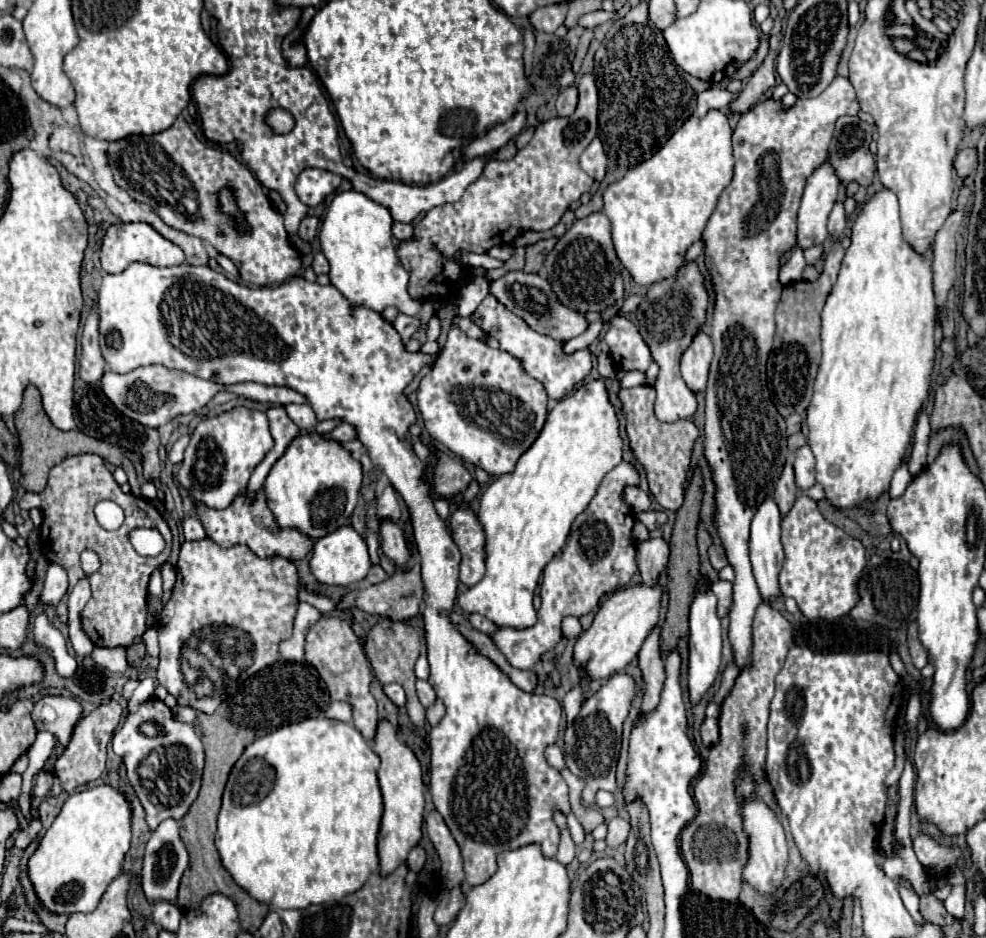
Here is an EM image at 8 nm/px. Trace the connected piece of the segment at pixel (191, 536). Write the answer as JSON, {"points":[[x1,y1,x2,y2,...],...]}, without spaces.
{"points":[[183,519,183,533,185,533,185,541,201,541,207,537,201,521,197,519]]}

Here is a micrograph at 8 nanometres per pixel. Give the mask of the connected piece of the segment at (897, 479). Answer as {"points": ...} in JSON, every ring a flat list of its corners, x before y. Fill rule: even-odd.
{"points":[[903,463,903,465,895,471,895,475,893,475,889,497,891,497,891,499,901,497,901,495,905,493,905,489,907,489,907,485,909,485,909,481,911,481,911,479,913,479,913,477,911,477,911,475,909,475,909,471,907,471,907,463]]}

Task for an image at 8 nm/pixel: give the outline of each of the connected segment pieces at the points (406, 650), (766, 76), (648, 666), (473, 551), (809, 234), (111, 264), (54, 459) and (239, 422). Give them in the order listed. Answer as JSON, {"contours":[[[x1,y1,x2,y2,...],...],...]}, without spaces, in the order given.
{"contours":[[[381,619,379,623,375,623,369,631,367,631,367,639,365,639,365,655,373,667,375,677,381,683,399,683,403,685,405,693,407,693,407,703,405,709,413,721,415,727,423,727,425,725,425,707,417,701,415,695,415,661,419,657,419,635,417,631,401,621,391,621,391,619]],[[771,43,769,55,763,61,763,65,747,81,747,85,739,93,739,97,731,101,731,105,729,105,731,113,747,113,753,105,757,105,767,95,767,91,771,91,775,87,775,59,777,59,777,53,779,53,777,45]],[[655,625,641,651,639,651,639,667,641,667,641,677,643,677,643,705,641,711,649,713,657,707,659,703,659,693,665,681,665,671,663,671,663,649,661,649,661,627]],[[457,509,449,519,453,541,461,551,461,575,459,581,467,587,481,581,485,575,485,533,477,515,469,509]],[[823,163,807,179,797,213,797,247,809,249,827,239,827,217,837,201,839,181,829,163]],[[115,223,113,227,107,229,107,233,103,237,103,247,101,247,103,269,107,273,121,273,135,261,149,263,155,267,171,267,171,265,181,265,185,261,185,255,181,251,181,247,177,247,171,241,167,241,165,237,161,237,147,223]],[[29,385,25,389,23,405,15,413,15,427,17,427,19,443,21,443,21,479,19,479,19,483,21,483,21,487,25,491,39,493,41,489,45,489,47,475,49,475,51,467,61,463,65,457,83,455,83,453,95,453,95,455,103,457,107,463,113,463,115,467,123,467,125,473,129,475,133,495,137,495,137,497,141,495,139,483,137,483,137,477,135,477,135,469,133,469,133,463,129,461,129,457,119,447,109,445,109,443,99,441,99,439,93,439,93,437,87,437,81,431,59,431,57,427,53,427,49,417,45,415,45,411,41,407,41,395,39,395,37,387,33,387,33,385]],[[237,407,205,419,195,427,191,443,185,449,185,459,177,473,179,487,189,491,193,503,201,501,209,509,225,509,233,503,233,497,245,491,253,469,263,461,271,447,273,437,269,433,269,421,261,411]]]}

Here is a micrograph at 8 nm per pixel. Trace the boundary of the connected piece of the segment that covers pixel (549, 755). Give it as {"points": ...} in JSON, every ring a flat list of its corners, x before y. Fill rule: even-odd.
{"points":[[549,745,549,747,545,749,545,759,547,759,549,765,551,765,553,769,557,769,557,771,561,771,561,769,565,767,563,751,561,751,561,747,557,747,557,745]]}

